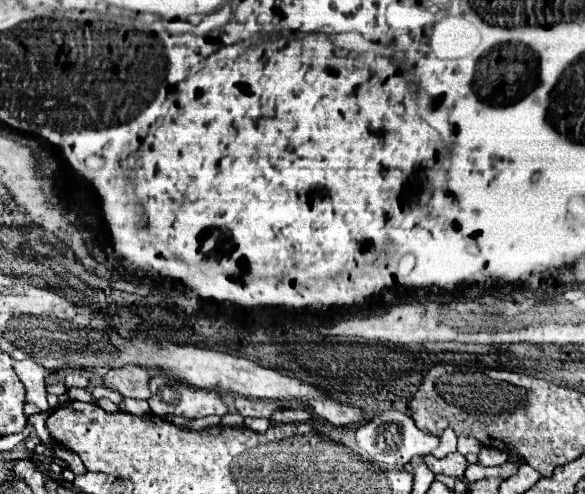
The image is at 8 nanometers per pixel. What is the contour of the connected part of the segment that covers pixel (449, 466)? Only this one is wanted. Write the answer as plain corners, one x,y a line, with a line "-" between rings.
452,452
442,460
436,460
434,456
426,456
424,458
426,464
432,468
432,472
436,474
446,474
446,476
462,476
464,470
468,468
468,460
466,456
462,456
460,452

